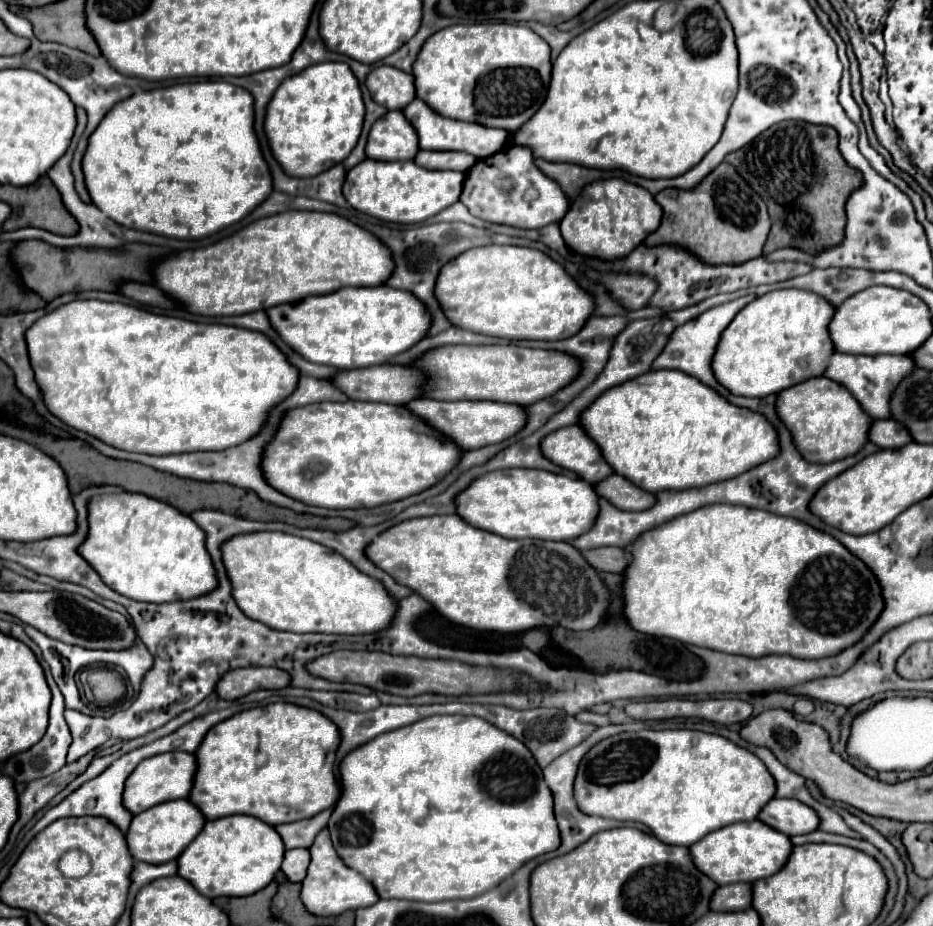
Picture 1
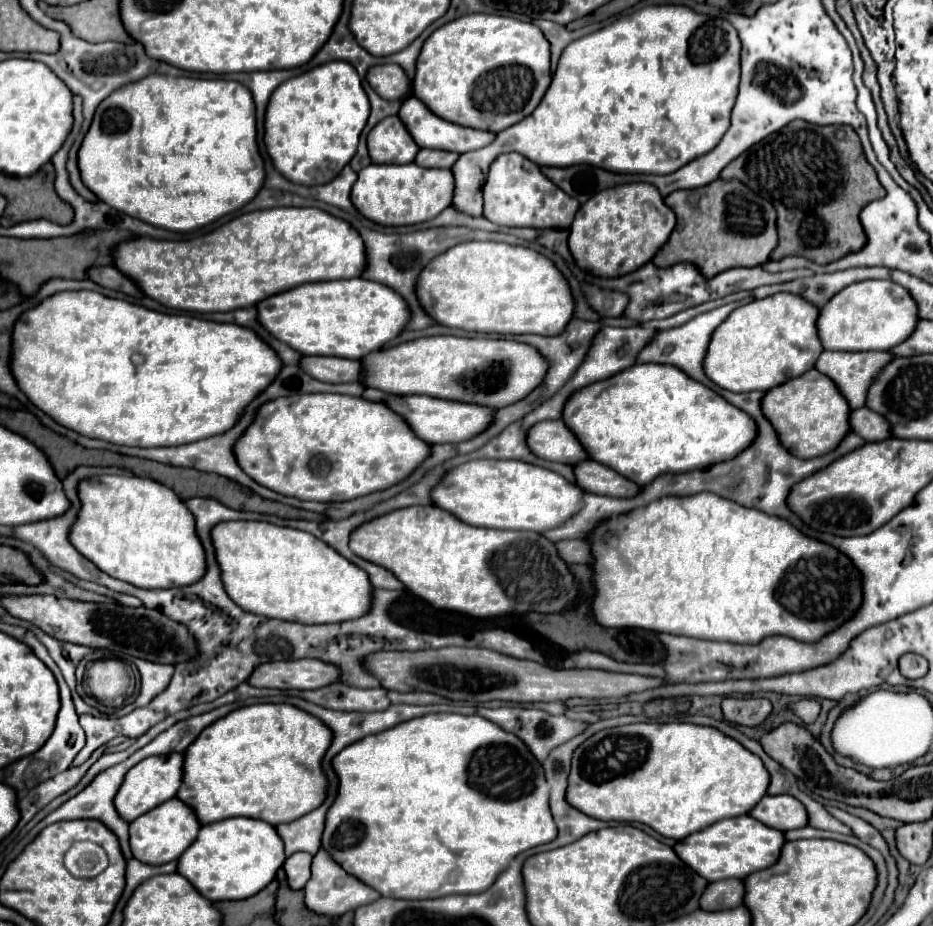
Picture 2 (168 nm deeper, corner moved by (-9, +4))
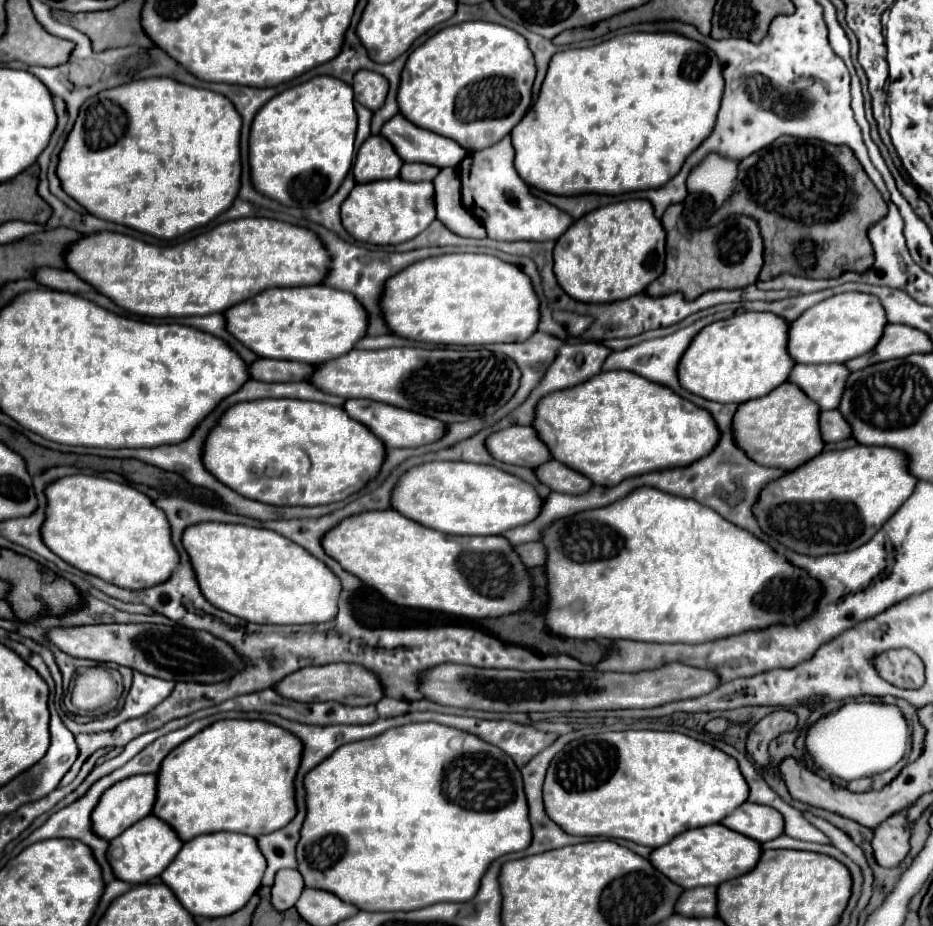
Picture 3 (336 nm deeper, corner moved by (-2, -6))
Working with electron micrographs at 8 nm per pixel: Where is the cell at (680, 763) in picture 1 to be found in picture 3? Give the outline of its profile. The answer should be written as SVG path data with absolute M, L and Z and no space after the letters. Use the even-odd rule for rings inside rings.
M626 730L626 732L604 732L604 734L596 734L596 736L584 736L580 740L574 740L570 744L566 744L552 758L552 762L548 766L544 788L542 788L542 796L544 796L544 810L546 810L548 818L552 822L556 822L566 834L572 834L572 836L622 838L622 840L630 840L630 842L636 842L636 844L642 844L642 846L658 848L662 844L668 844L668 840L672 840L674 836L678 836L684 830L692 830L692 828L700 828L700 826L708 826L708 824L720 822L724 816L728 816L728 812L736 810L742 802L746 802L746 798L748 798L748 784L744 782L744 776L740 776L736 760L732 760L732 756L724 754L722 750L718 750L718 748L714 748L710 744L694 740L694 738L690 738L686 734L680 734L680 732Z

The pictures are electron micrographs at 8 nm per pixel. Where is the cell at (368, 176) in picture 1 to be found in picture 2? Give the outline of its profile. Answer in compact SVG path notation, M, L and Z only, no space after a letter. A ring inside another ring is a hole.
M369 164L359 172L351 190L351 202L369 220L383 226L409 226L435 218L441 210L451 206L455 178L451 170L421 168L411 164Z

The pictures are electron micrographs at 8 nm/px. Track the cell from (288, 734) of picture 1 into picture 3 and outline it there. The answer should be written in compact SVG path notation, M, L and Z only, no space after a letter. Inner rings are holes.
M218 720L182 742L162 760L152 814L166 822L182 842L210 832L238 832L252 838L276 832L296 814L292 778L298 766L300 740L290 732L264 724L264 720Z

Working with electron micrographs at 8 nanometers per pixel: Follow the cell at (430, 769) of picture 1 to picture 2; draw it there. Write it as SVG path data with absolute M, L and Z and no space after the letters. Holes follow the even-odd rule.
M427 714L415 720L407 720L383 734L367 736L355 746L347 746L333 758L333 768L339 774L339 796L327 812L327 826L323 832L321 846L329 850L335 862L345 866L345 870L357 876L367 886L375 888L381 896L402 899L433 899L449 894L477 894L493 886L497 876L509 866L509 862L539 844L547 844L557 836L555 822L549 810L549 786L543 776L539 760L531 754L523 740L515 734L505 732L491 720L483 716L463 716L463 714Z

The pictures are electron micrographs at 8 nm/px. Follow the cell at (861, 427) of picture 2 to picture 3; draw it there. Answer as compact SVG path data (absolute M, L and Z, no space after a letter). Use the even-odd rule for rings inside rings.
M826 410L820 414L820 436L826 444L830 442L840 442L852 436L848 422L844 416L840 416L838 410Z

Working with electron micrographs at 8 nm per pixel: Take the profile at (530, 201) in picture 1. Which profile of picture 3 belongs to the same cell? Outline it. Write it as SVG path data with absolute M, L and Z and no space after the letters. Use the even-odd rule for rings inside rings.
M504 136L504 140L480 152L468 152L456 170L462 182L462 200L466 210L484 224L488 238L492 240L558 240L558 236L562 236L562 232L572 224L572 218L566 212L532 196L528 184L514 172L514 148L510 136Z

